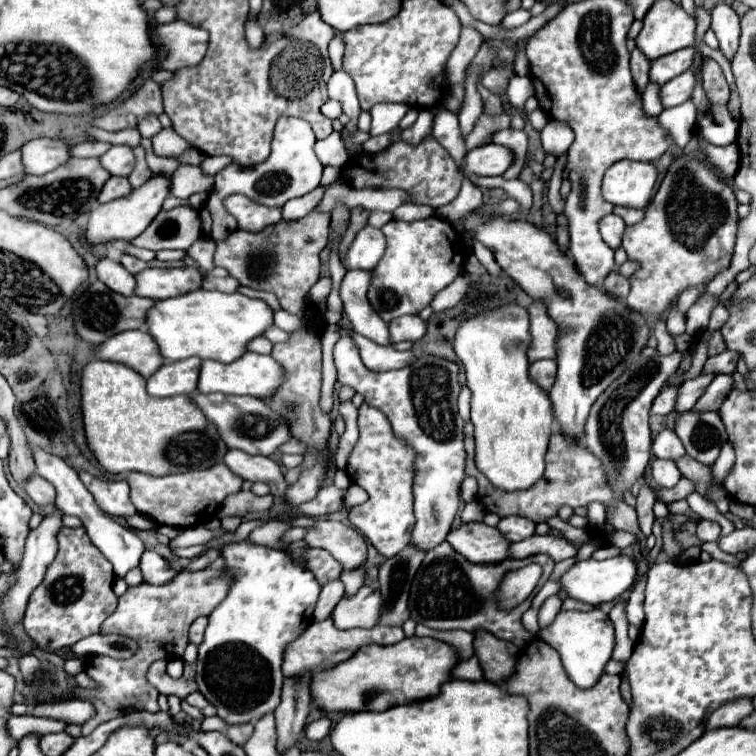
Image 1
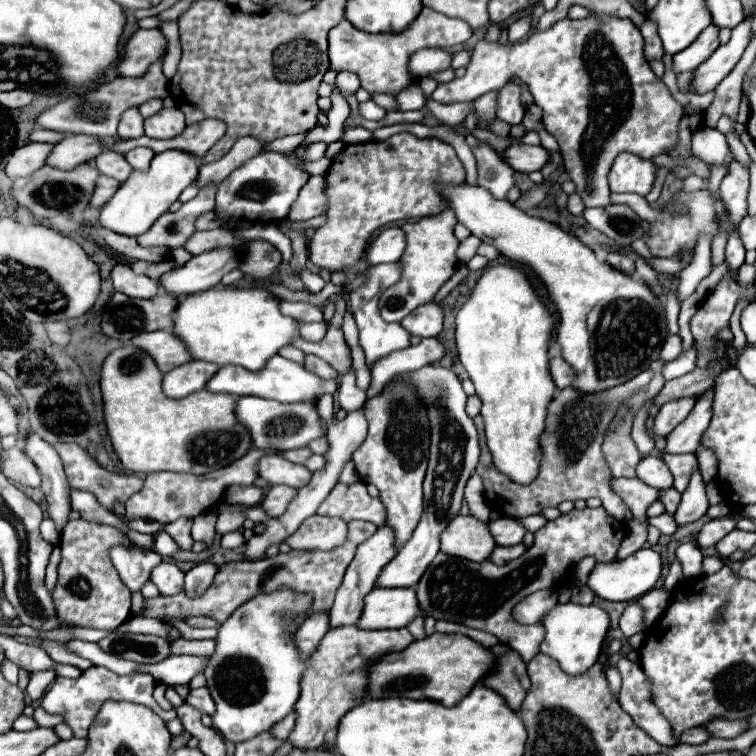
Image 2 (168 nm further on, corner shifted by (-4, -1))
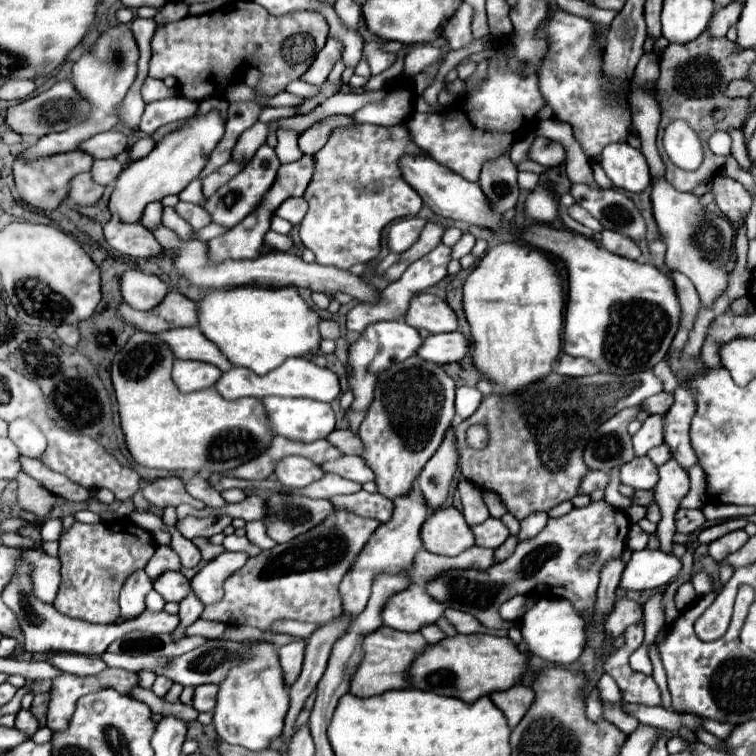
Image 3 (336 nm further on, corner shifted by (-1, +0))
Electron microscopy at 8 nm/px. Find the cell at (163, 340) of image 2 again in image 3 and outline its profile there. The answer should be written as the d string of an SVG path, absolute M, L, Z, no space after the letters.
M184 327L184 329L170 329L160 333L162 341L166 341L174 355L178 359L198 359L216 365L220 371L228 371L232 363L226 359L226 355L220 353L218 347L214 347L212 341L204 337L204 333L198 327Z

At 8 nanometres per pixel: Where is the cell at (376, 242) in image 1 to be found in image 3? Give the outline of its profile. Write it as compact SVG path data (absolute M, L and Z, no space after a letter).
M420 217L396 221L388 233L390 251L392 253L404 253L406 249L410 249L416 243L416 239L420 237L420 231L424 229L424 225L426 225L426 219L420 219Z

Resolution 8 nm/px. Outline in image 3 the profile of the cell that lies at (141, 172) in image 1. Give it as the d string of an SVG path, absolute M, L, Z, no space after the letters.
M146 135L146 137L142 137L140 141L136 141L132 147L130 147L130 157L132 159L140 159L140 157L146 157L152 149L154 149L154 145L156 145L156 141L150 137L150 135Z

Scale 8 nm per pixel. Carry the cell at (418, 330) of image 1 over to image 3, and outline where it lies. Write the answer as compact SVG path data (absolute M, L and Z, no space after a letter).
M422 293L412 299L412 307L408 307L408 315L404 315L404 321L416 329L426 329L430 333L458 329L458 317L452 307L448 307L446 301L430 293Z

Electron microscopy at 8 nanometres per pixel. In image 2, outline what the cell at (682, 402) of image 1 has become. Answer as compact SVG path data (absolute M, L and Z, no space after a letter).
M689 396L689 398L669 400L667 404L663 404L659 414L655 416L655 434L667 436L677 424L681 424L687 418L687 414L695 406L695 402L697 402L697 398Z

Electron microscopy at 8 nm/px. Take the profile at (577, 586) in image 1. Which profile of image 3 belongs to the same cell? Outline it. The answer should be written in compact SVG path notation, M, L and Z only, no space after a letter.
M660 549L634 551L630 563L624 569L620 587L634 591L666 587L678 577L680 569L682 569L682 561L672 553L664 553Z

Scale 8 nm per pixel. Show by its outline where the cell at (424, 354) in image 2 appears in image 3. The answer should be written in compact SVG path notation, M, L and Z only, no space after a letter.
M454 331L454 333L428 335L422 347L418 349L418 355L430 363L446 365L462 361L468 349L470 349L468 337L464 337L460 331Z

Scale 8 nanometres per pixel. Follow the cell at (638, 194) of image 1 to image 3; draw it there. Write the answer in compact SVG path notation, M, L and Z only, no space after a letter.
M612 143L604 147L600 165L618 189L628 193L642 193L650 185L648 163L640 149L628 143Z

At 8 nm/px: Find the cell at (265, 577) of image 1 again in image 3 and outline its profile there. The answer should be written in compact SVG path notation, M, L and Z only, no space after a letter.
M272 643L250 645L248 661L234 665L228 677L220 683L218 703L214 709L214 727L222 741L240 745L250 751L264 751L272 739L280 737L288 711L288 691Z

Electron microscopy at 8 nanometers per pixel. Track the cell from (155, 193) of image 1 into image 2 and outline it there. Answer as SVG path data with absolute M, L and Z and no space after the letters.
M167 150L155 154L151 160L151 168L147 172L131 172L131 176L119 186L115 196L103 206L99 224L123 236L141 236L145 234L153 222L169 210L169 206L179 198L179 194L197 178L199 164L195 156L179 150Z

